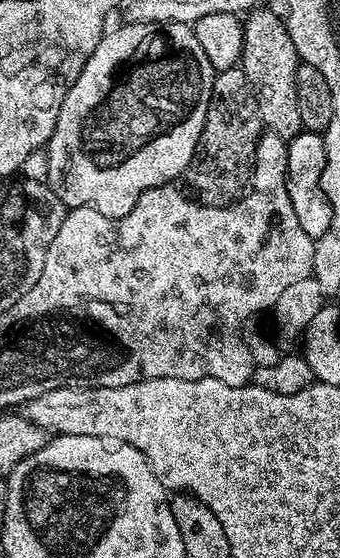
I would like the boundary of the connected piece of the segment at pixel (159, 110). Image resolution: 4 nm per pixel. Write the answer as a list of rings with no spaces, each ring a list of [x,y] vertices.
[[[134,23],[121,25],[121,30],[105,33],[100,39],[98,48],[90,56],[90,60],[82,68],[78,80],[68,89],[62,108],[58,112],[58,120],[54,132],[50,136],[46,147],[48,156],[47,186],[64,201],[65,207],[89,206],[107,218],[121,218],[134,208],[136,201],[150,188],[175,183],[176,177],[192,162],[192,157],[197,156],[198,147],[201,145],[203,126],[206,124],[207,106],[210,104],[211,88],[215,82],[218,71],[211,66],[203,52],[202,44],[198,42],[193,27],[186,23]]]

